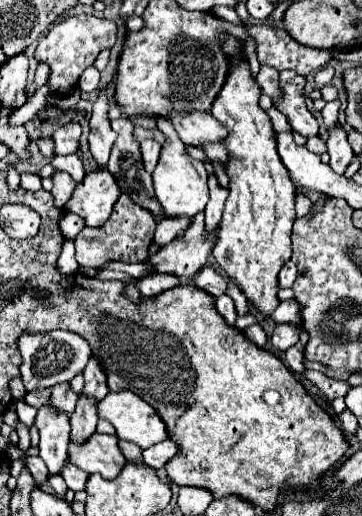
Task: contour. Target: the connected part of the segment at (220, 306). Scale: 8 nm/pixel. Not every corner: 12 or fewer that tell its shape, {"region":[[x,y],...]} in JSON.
{"region":[[227,294],[215,298],[215,310],[233,326],[237,312]]}

